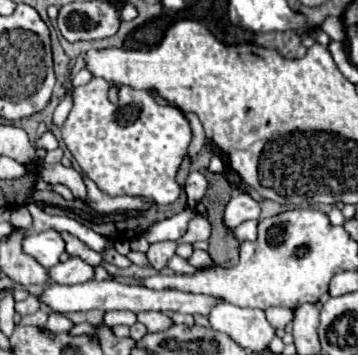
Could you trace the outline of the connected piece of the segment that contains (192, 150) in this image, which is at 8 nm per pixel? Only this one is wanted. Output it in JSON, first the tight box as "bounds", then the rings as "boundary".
{"bounds":[185,113,205,159],"boundary":[[[185,113],[185,117],[189,119],[191,131],[193,131],[193,139],[191,139],[191,145],[187,149],[187,157],[193,159],[201,151],[201,147],[205,145],[205,133],[203,133],[203,127],[201,127],[201,123],[199,123],[199,119],[197,119],[195,113]]]}

